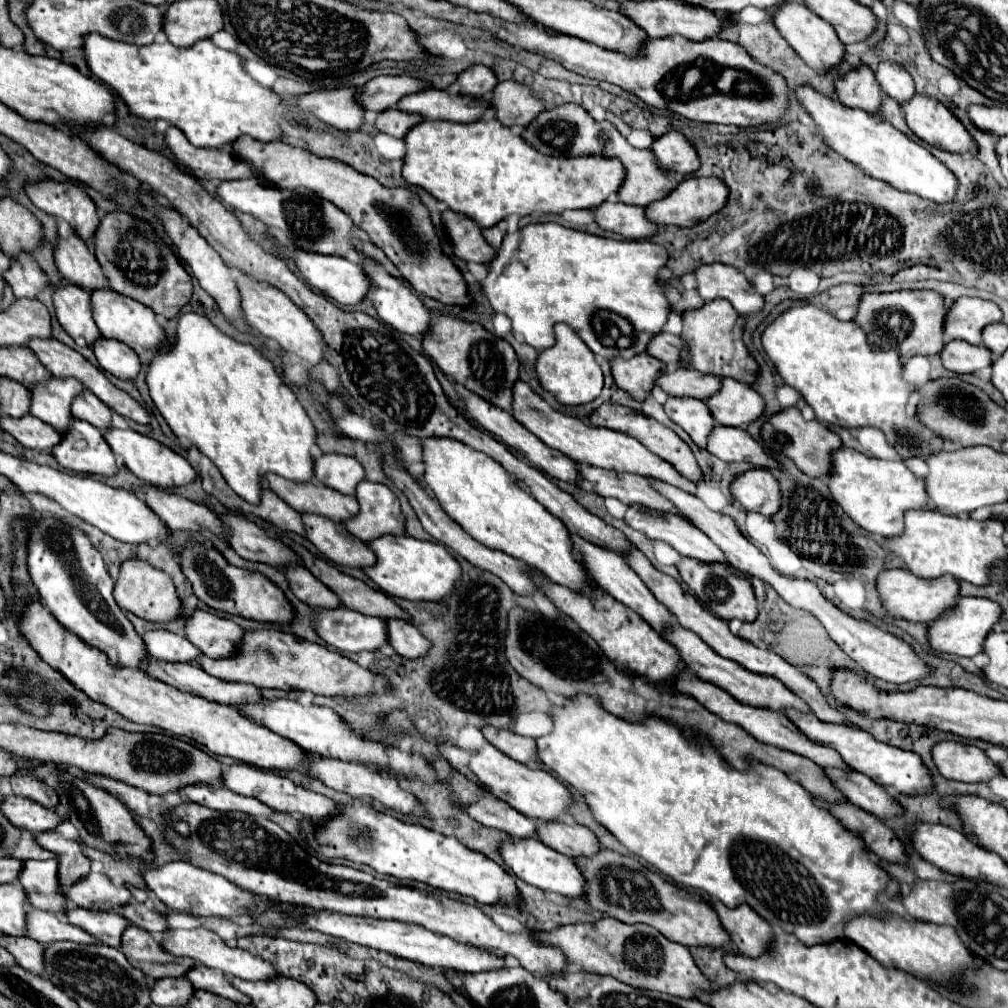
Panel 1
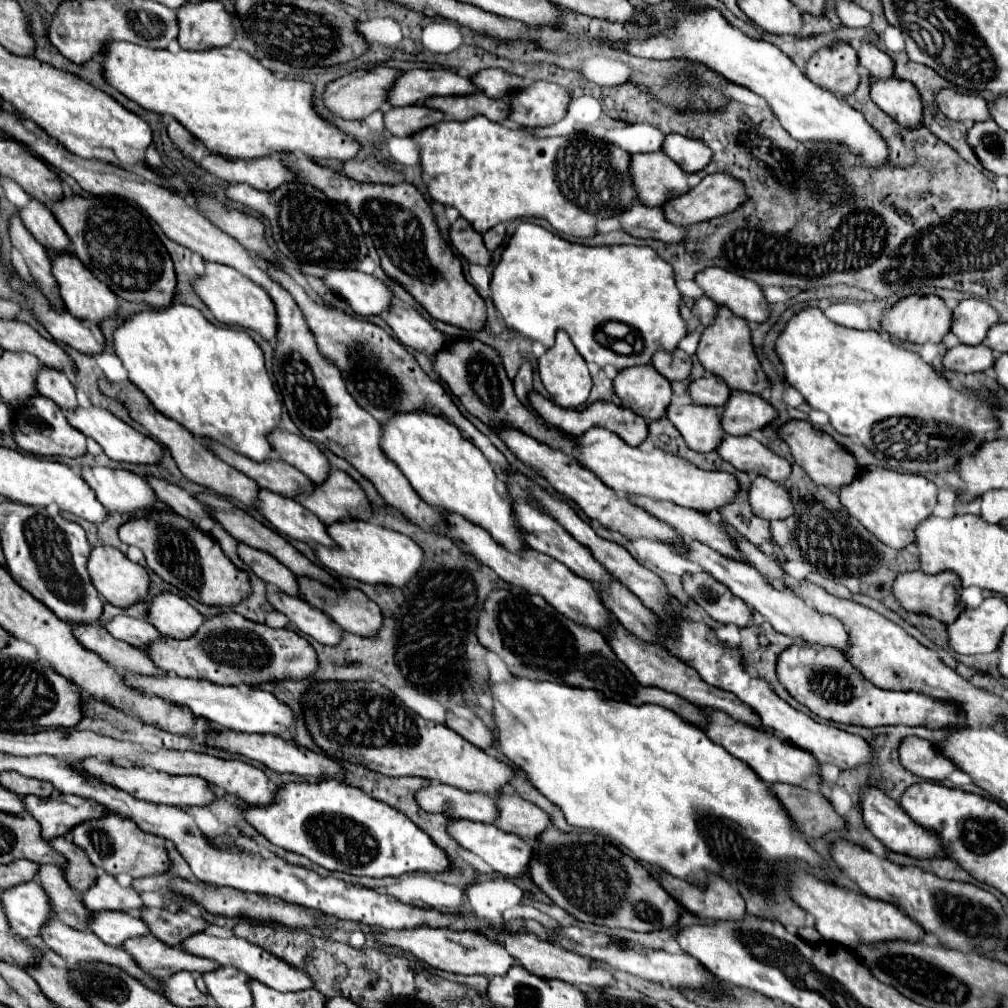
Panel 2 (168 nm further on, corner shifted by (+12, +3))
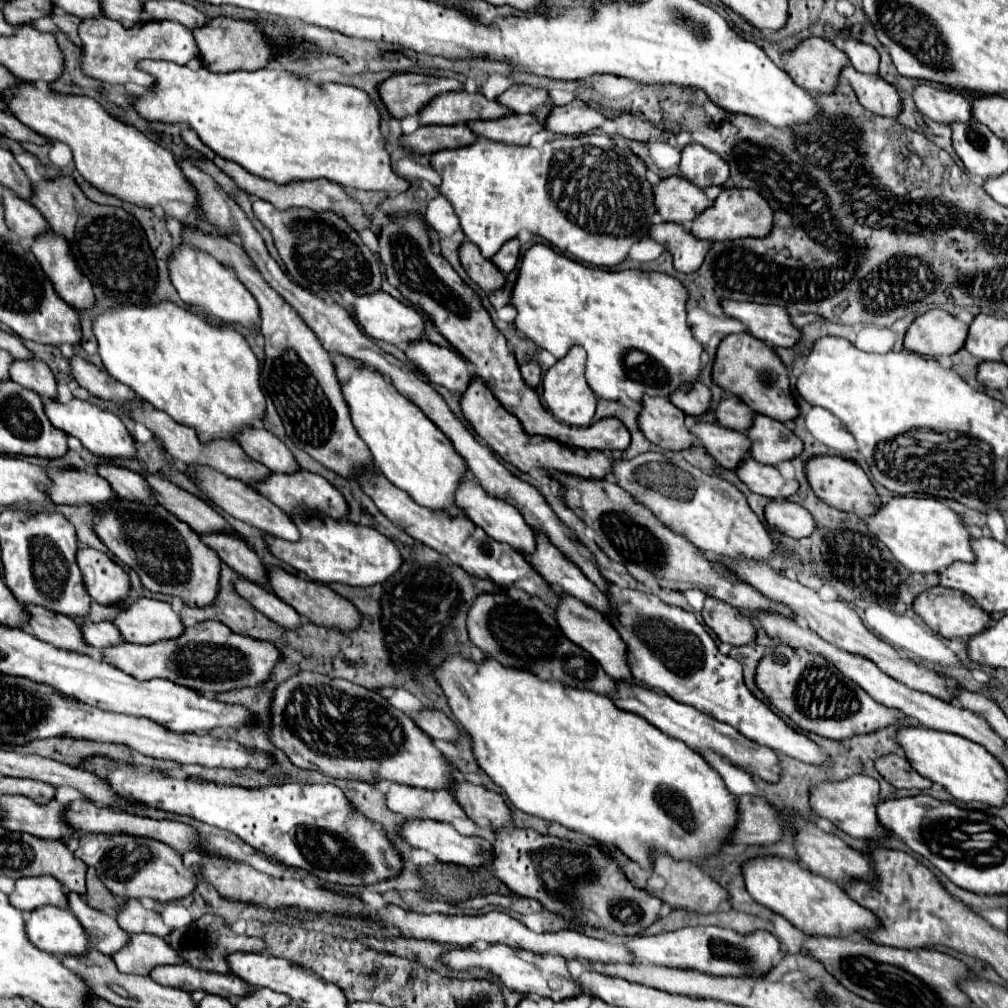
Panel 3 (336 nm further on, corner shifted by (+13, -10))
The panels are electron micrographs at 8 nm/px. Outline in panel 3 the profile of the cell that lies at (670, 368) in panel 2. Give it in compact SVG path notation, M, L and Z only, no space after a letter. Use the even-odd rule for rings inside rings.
M696 381L694 387L684 385L682 389L674 389L668 399L686 415L702 415L710 405L710 389Z

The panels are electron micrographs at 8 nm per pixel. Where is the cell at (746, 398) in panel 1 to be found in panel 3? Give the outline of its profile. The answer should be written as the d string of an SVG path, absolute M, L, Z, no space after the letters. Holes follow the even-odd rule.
M756 413L750 431L744 433L750 437L748 455L760 463L776 465L800 455L802 451L802 441L790 431L790 427L766 415Z

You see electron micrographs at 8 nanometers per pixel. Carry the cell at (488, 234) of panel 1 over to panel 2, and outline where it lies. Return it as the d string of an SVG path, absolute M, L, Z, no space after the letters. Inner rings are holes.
M499 224L499 226L491 228L491 230L483 236L487 250L491 250L491 252L493 252L497 246L501 246L501 244L503 244L503 240L505 240L505 234L507 234L507 226L505 226L505 224Z

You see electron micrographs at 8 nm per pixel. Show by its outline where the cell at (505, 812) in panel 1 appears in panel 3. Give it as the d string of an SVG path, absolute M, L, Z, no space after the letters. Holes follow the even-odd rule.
M400 783L384 785L384 791L388 807L406 819L432 819L446 823L456 817L466 819L466 811L458 805L452 791L426 791Z

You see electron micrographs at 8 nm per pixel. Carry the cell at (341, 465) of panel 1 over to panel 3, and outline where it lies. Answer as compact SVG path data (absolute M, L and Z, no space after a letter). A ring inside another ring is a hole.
M246 429L238 435L238 443L254 461L262 461L274 473L292 475L300 471L288 447L266 429Z

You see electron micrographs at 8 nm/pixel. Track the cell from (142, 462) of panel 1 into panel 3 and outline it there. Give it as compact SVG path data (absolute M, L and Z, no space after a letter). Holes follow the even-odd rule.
M72 399L70 403L60 403L60 401L48 401L48 405L44 405L48 419L62 431L66 431L68 435L76 437L82 441L82 445L94 453L100 459L106 461L114 461L114 459L134 459L136 457L136 441L132 439L132 435L126 431L124 423L120 421L120 417L112 411L104 411L92 403L80 401L80 399Z

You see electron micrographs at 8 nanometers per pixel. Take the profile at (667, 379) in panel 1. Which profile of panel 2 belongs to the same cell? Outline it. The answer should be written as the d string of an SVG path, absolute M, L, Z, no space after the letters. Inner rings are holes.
M707 374L689 386L689 396L703 406L723 408L725 402L729 400L729 394L731 394L729 386L719 376L713 374Z

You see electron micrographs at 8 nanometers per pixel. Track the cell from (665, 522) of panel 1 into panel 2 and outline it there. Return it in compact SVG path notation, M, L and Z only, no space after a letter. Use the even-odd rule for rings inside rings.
M687 540L695 552L691 552L691 560L701 564L715 580L725 584L735 596L739 596L749 608L757 610L765 620L771 622L771 626L795 640L805 640L811 646L829 646L837 650L847 650L849 646L849 632L845 630L843 624L839 624L837 618L829 614L821 614L807 606L799 596L793 596L789 590L775 590L759 572L755 572L753 566L749 564L735 564L735 560L727 560L725 556L719 556L719 552L711 552L711 548L703 548L703 544L695 544L695 540Z

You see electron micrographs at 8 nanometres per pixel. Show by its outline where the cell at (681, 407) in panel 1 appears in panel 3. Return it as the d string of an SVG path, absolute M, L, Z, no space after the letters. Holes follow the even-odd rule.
M694 423L690 431L706 453L724 469L734 469L750 449L750 441L744 433L730 431L716 423Z

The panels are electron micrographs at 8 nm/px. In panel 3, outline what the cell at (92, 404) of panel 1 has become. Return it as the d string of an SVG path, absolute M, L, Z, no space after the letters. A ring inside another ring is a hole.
M40 359L14 361L14 365L10 367L10 377L14 383L24 385L26 389L32 389L34 393L38 393L44 401L58 399L56 379L54 379L50 367Z

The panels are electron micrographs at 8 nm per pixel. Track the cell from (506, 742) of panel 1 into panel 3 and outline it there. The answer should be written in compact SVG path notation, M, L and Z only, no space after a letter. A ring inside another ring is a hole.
M426 707L414 721L432 739L442 739L442 741L448 741L448 743L456 743L462 737L462 731L458 729L458 725L454 721L450 721L442 711Z

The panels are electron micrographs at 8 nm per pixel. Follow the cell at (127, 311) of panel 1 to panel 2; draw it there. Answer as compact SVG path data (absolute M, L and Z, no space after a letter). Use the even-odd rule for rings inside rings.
M47 248L47 254L51 258L51 272L57 280L57 286L59 286L59 294L65 302L65 308L75 316L75 318L81 318L81 320L91 320L95 324L101 324L103 320L111 320L115 316L115 310L117 310L117 298L115 294L101 282L97 280L85 266L83 262L73 256L71 250L67 252L55 252L53 248Z

